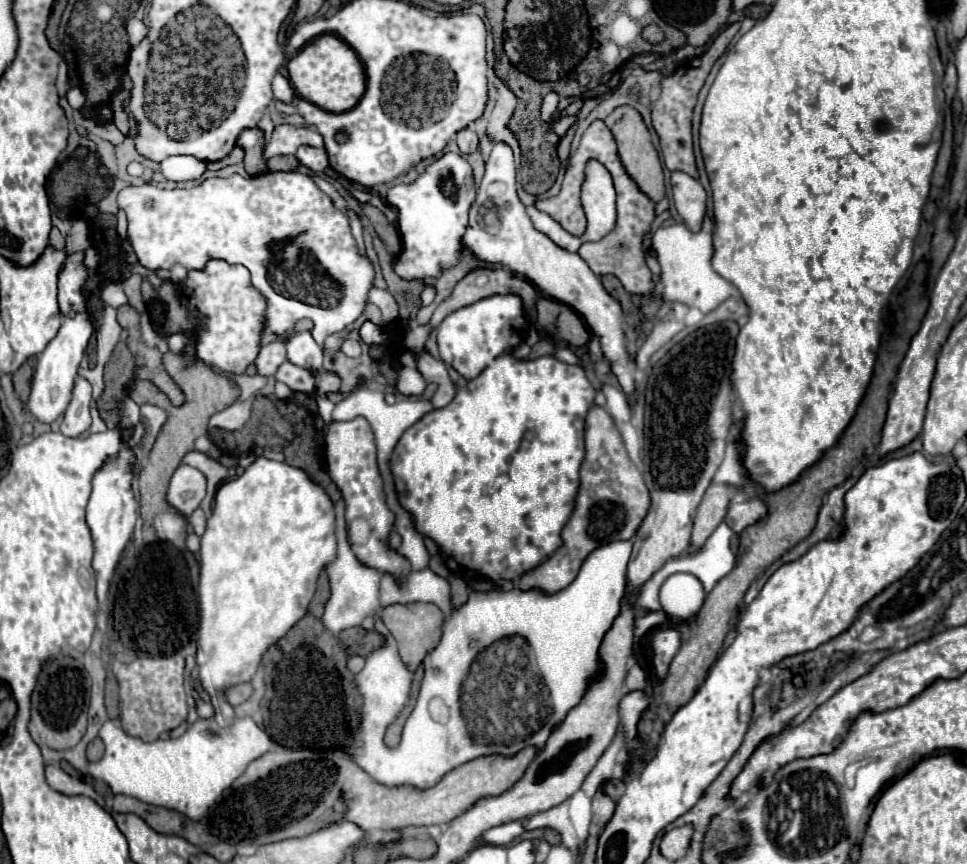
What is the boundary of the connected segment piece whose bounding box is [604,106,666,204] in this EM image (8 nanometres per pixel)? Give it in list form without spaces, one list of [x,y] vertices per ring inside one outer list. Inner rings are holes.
[[[620,106],[620,108],[616,108],[616,110],[604,120],[604,124],[608,126],[608,130],[612,132],[612,136],[614,136],[614,140],[616,140],[618,156],[620,156],[620,162],[622,162],[622,166],[626,168],[628,176],[638,184],[638,188],[640,188],[654,204],[658,204],[658,202],[664,198],[664,194],[666,194],[664,174],[662,174],[662,164],[660,164],[658,152],[656,152],[654,146],[652,146],[650,132],[648,132],[646,124],[642,122],[640,114],[638,114],[632,106]]]

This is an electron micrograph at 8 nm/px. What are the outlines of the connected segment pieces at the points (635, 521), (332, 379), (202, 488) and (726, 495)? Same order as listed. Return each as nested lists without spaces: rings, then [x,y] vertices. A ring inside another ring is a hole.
[[[643,380],[637,382],[635,392],[637,400],[635,405],[630,405],[632,413],[630,422],[614,424],[612,416],[600,406],[592,406],[588,410],[584,426],[586,456],[580,466],[580,486],[578,486],[576,506],[570,520],[562,528],[564,544],[554,554],[550,554],[542,564],[520,576],[518,580],[520,590],[538,588],[544,594],[556,594],[574,582],[582,562],[588,558],[592,550],[616,540],[630,540],[638,532],[642,520],[650,510],[650,494],[644,484],[644,478],[640,476],[640,470],[630,462],[624,444],[629,444],[632,439],[644,440],[645,384]]]
[[[320,370],[320,372],[314,372],[314,378],[316,378],[316,394],[318,396],[326,396],[330,392],[340,390],[340,376],[334,372]]]
[[[178,466],[168,488],[168,502],[184,516],[190,516],[206,496],[206,476],[192,466]]]
[[[710,484],[708,492],[704,494],[704,500],[700,502],[696,518],[694,518],[694,532],[692,532],[692,544],[690,544],[692,552],[702,548],[702,544],[710,538],[710,534],[722,522],[732,492],[734,488],[730,486]]]

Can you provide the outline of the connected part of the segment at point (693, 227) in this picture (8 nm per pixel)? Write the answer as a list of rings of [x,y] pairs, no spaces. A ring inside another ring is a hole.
[[[672,172],[672,196],[678,214],[690,232],[698,232],[706,212],[706,192],[698,180],[684,172]]]

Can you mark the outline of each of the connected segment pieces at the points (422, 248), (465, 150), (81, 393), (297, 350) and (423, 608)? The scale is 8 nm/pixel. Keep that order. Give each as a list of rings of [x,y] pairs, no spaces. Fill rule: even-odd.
[[[444,154],[416,182],[390,188],[384,200],[398,208],[398,230],[404,246],[394,262],[394,272],[400,278],[424,282],[424,278],[438,278],[460,264],[464,252],[462,236],[468,228],[470,204],[474,202],[472,168],[462,154]],[[394,194],[400,194],[400,198],[394,200]]]
[[[468,128],[464,132],[458,132],[456,142],[458,142],[458,148],[460,148],[462,154],[472,154],[472,152],[478,150],[478,136],[472,128]]]
[[[76,376],[72,400],[64,412],[64,420],[60,424],[60,432],[64,436],[80,436],[90,428],[90,402],[92,402],[92,386],[86,378]]]
[[[300,332],[300,334],[292,336],[286,342],[286,350],[288,350],[286,358],[292,364],[302,366],[302,368],[308,368],[310,372],[322,368],[324,354],[322,354],[322,348],[316,344],[316,340],[312,338],[310,332]]]
[[[410,602],[410,604],[390,604],[390,606],[382,608],[378,616],[384,622],[384,626],[388,628],[388,632],[394,636],[404,666],[410,672],[414,672],[418,668],[418,664],[424,660],[424,656],[436,646],[436,642],[440,638],[440,628],[442,628],[442,622],[444,622],[444,614],[434,604]]]

